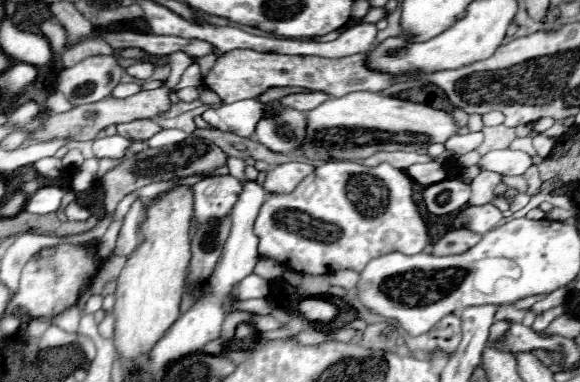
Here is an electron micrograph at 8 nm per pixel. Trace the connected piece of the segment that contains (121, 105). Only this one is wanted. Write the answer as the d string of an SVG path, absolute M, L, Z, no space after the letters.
M181 51L173 53L171 57L171 77L165 81L163 87L155 89L155 91L141 91L137 95L131 95L131 97L125 97L125 99L117 99L117 97L105 97L97 103L89 103L89 105L79 105L79 107L73 107L65 113L59 113L59 115L51 115L51 119L45 123L43 129L31 133L31 139L25 143L25 145L31 145L31 143L39 143L39 141L53 141L53 139L65 139L65 137L71 137L75 141L89 141L89 139L95 139L97 133L109 125L117 125L117 123L129 123L129 121L135 121L135 119L141 119L141 117L155 117L163 111L167 111L171 107L171 101L169 101L169 93L171 93L171 87L175 87L183 75L183 71L193 63L193 59Z

